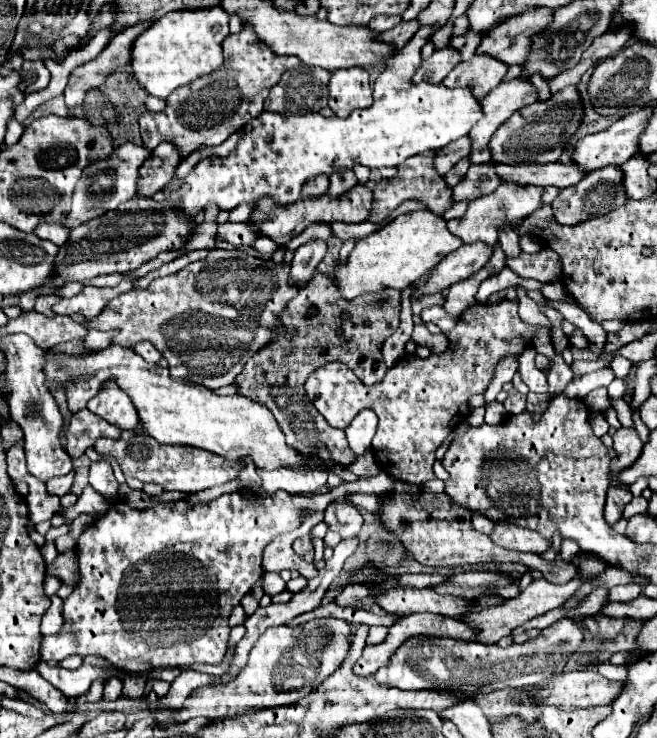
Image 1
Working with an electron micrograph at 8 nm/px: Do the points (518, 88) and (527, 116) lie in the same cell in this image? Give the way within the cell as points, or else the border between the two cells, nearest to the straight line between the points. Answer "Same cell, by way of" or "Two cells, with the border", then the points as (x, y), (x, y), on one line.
Two cells, with the border (493, 160), (489, 146), (490, 139), (492, 139), (491, 136), (518, 109), (538, 102)

